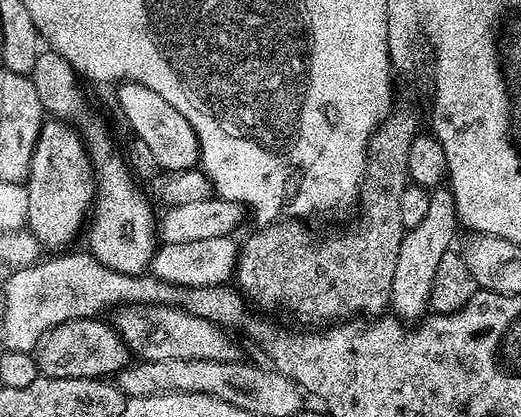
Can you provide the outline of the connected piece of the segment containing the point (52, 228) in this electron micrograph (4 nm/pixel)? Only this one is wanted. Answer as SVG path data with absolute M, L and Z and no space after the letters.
M64 119L45 120L36 144L30 175L26 182L30 207L28 208L27 232L37 237L41 246L48 251L64 251L80 233L84 225L84 216L89 216L96 199L96 168L92 165L92 155L88 151L85 138L75 129L75 124Z

